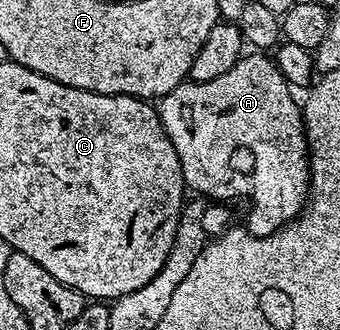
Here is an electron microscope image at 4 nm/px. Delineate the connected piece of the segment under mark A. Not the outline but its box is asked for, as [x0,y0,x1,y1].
[158,51,310,237]

